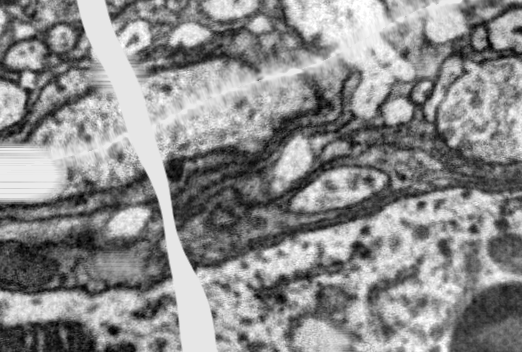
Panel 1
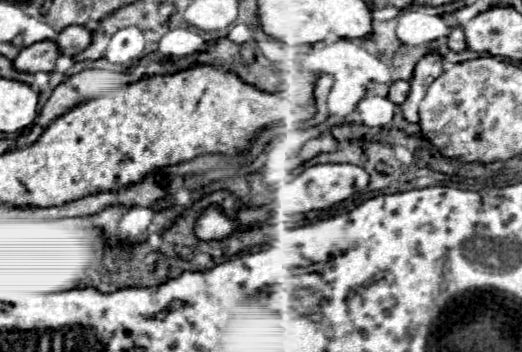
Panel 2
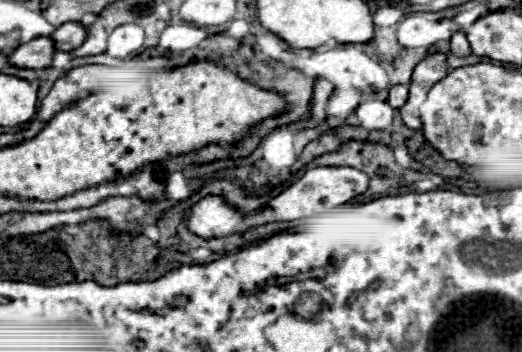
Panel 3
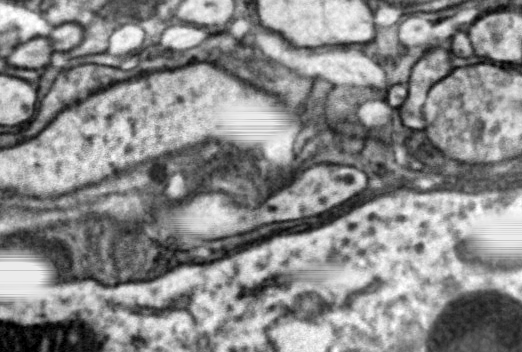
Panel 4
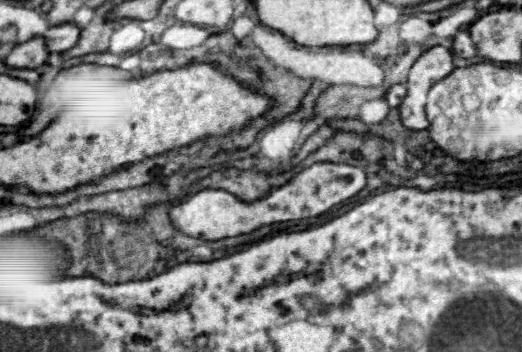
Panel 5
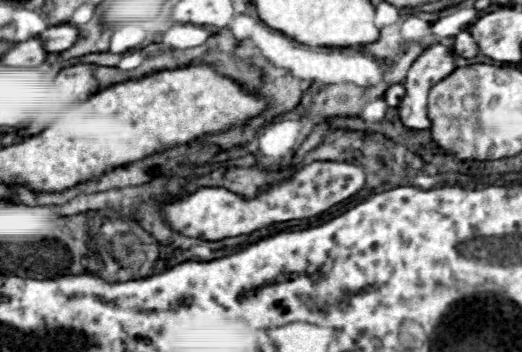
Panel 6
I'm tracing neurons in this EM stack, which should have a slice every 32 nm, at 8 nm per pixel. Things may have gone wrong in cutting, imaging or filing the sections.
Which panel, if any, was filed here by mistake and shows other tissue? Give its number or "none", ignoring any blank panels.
none

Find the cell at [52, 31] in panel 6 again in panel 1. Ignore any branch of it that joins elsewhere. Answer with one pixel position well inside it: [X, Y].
[61, 39]

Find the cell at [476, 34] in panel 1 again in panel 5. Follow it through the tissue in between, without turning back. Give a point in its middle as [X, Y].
[464, 47]

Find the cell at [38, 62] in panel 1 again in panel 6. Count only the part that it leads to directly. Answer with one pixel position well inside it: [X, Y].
[28, 55]

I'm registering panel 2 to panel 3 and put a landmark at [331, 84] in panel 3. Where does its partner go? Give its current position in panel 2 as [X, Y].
[330, 79]

